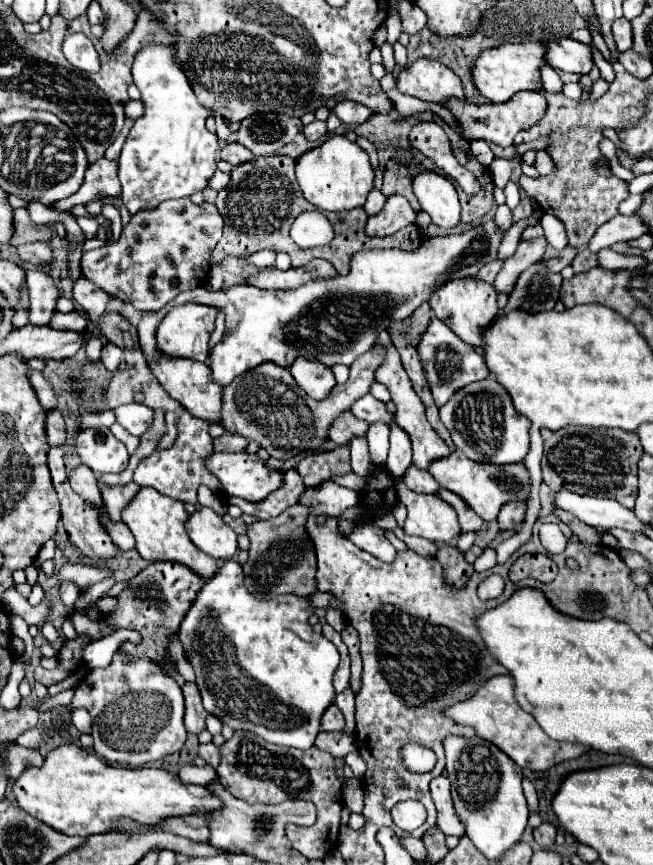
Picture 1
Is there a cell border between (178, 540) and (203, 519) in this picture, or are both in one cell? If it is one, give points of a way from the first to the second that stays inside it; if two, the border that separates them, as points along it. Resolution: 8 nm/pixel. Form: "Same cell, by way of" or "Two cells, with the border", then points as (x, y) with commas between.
Two cells, with the border (190, 516), (185, 527), (193, 545), (198, 550), (203, 551), (203, 553), (210, 555), (210, 558), (220, 562)

